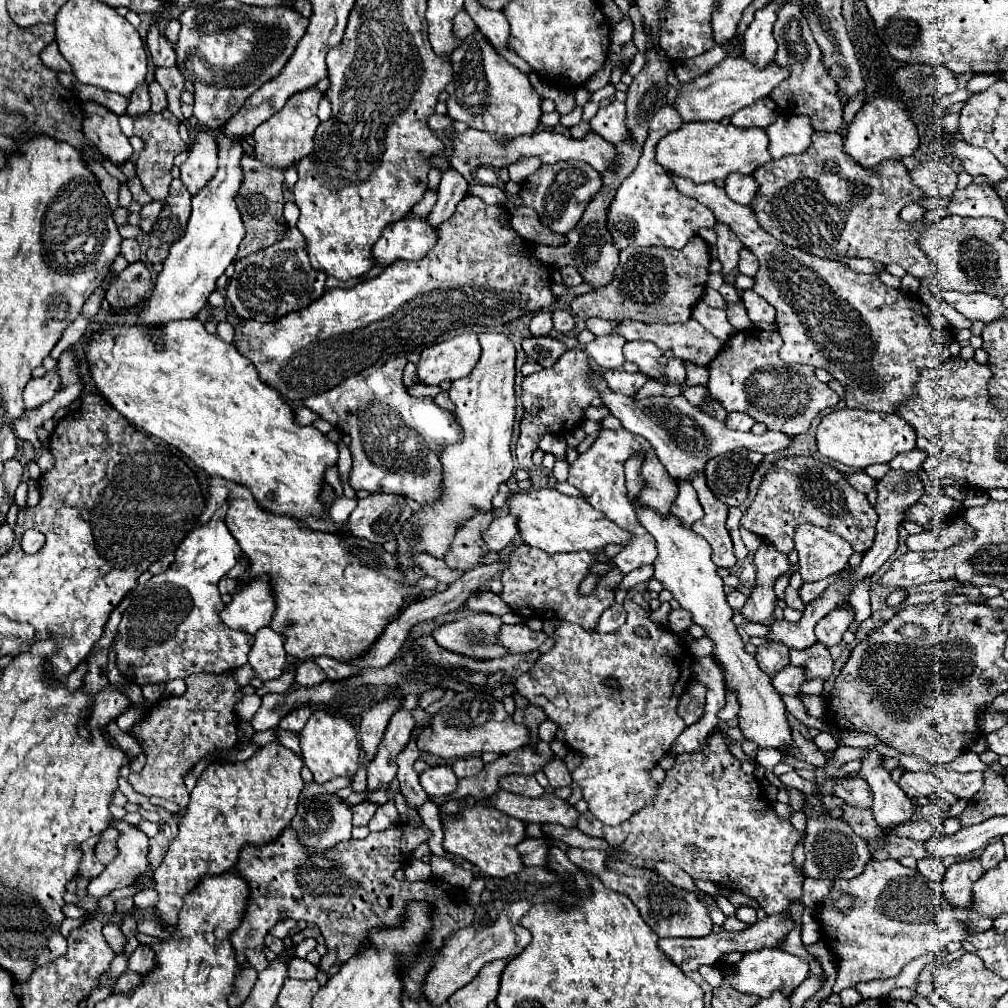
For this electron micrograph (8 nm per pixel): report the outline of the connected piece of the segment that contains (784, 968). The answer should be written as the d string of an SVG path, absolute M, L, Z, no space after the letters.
M767 948L759 952L747 952L737 964L737 974L731 978L731 986L745 994L757 994L759 998L769 998L775 990L785 996L791 994L809 974L809 964L799 956L793 956L781 948Z

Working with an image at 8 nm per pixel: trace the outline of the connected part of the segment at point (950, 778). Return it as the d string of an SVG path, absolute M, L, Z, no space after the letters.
M937 772L941 786L955 794L961 800L971 800L979 788L983 786L983 774L981 772L969 772L969 774L959 774L959 772Z

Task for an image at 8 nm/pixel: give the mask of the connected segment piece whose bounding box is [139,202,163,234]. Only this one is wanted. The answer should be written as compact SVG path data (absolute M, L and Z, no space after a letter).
M149 202L147 206L143 206L141 208L141 222L139 222L139 228L141 228L141 232L143 234L149 234L149 230L151 230L151 226L153 226L153 222L155 222L155 218L159 216L159 210L161 210L163 206L161 206L161 202Z

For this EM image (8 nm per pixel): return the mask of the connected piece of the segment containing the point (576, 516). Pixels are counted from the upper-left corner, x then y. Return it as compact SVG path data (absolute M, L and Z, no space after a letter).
M555 488L527 490L507 498L509 514L517 518L517 530L527 546L539 548L547 554L557 552L599 552L607 544L627 544L631 534L613 524L603 512L595 510L589 502L575 496L565 496Z

